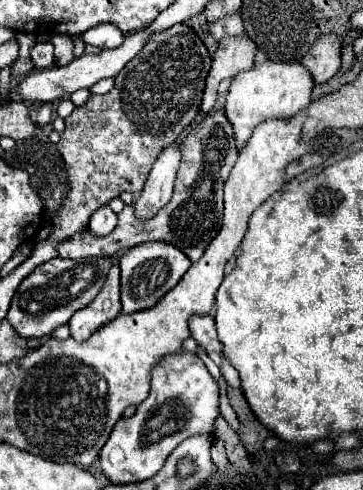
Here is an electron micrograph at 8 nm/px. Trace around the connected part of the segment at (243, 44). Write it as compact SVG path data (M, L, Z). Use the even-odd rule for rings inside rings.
M245 34L229 36L219 42L219 48L213 56L211 70L207 74L205 94L203 94L203 102L201 102L203 114L207 114L213 108L221 80L233 78L241 70L249 70L253 66L255 52L257 52L257 44L253 40L249 40Z

